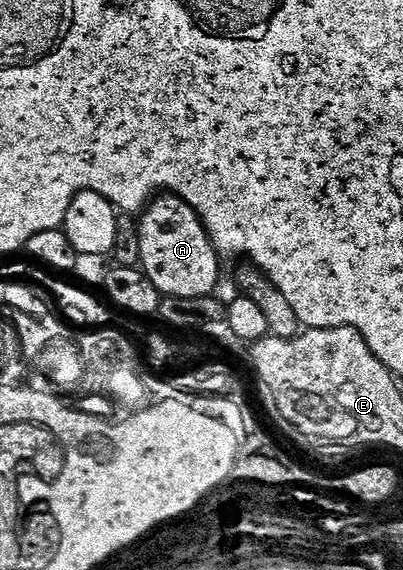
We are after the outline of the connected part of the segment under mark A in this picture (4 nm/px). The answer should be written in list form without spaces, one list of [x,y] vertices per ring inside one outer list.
[[[160,194],[144,209],[138,220],[140,229],[140,268],[148,276],[150,282],[159,290],[161,297],[176,297],[178,299],[194,299],[211,296],[217,290],[216,283],[220,280],[220,260],[218,249],[211,236],[200,221],[200,215],[181,196],[175,194]]]

